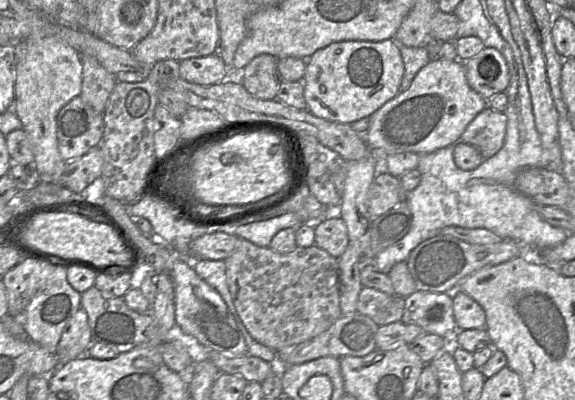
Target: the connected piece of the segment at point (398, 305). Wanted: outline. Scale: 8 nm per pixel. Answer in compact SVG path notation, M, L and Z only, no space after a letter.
M362 287L357 311L371 318L378 326L401 321L405 308L405 298L398 295L389 295L380 290Z

